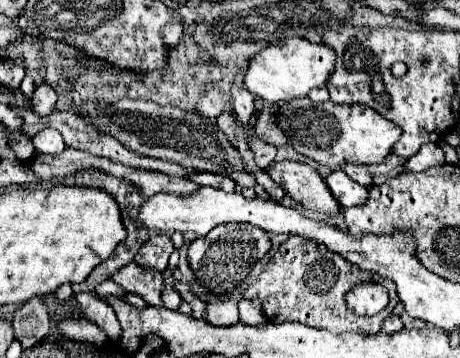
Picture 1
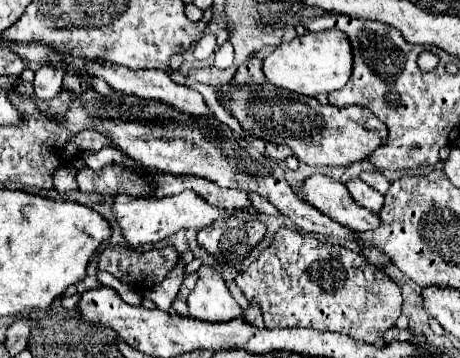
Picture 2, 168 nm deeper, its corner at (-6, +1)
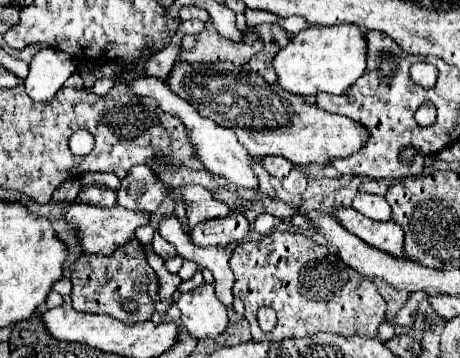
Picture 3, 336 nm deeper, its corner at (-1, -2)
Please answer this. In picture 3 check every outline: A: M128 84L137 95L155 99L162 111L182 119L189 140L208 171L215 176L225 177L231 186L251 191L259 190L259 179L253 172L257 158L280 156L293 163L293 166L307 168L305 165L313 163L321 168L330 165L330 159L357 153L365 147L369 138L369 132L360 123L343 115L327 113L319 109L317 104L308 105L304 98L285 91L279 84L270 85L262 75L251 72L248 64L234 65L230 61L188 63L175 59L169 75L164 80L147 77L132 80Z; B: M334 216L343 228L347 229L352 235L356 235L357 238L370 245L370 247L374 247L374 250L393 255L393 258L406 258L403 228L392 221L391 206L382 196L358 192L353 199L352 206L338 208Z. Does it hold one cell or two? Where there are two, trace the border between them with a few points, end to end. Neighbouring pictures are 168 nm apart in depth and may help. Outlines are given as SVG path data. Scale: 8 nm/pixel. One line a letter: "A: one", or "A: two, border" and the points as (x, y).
A: two, border (164, 80), (172, 92), (203, 116), (230, 128), (256, 158)
B: two, border (352, 206), (354, 210), (372, 220), (391, 220)

